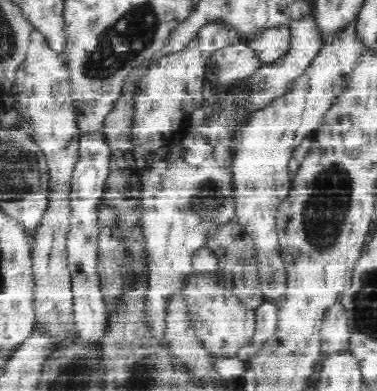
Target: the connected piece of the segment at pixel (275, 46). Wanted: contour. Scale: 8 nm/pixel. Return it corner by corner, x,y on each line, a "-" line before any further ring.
280,26
269,29
247,44
257,53
264,65
271,64
283,58
292,49
290,27

